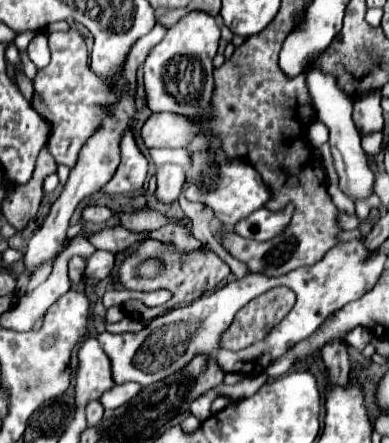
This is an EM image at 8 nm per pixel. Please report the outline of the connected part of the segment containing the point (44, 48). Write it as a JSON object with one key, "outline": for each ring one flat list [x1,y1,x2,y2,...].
{"outline":[[38,34,30,46,27,47,27,54,36,64,36,68,44,68,50,62,50,48,48,48,48,38,44,34]]}

